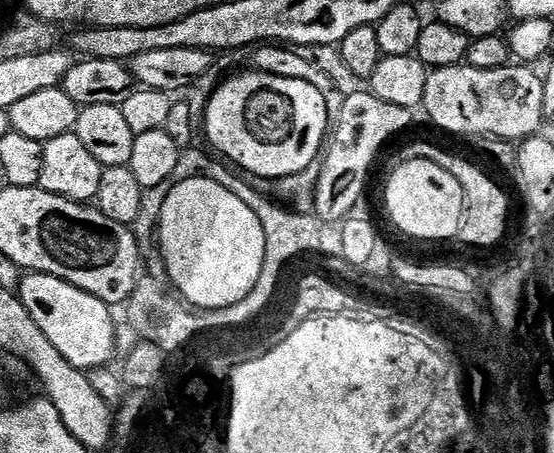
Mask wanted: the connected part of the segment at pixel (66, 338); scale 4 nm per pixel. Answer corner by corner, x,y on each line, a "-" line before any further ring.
27,272
19,279
19,299
29,308
29,316
37,320
37,328
49,336
49,344
78,370
90,372
97,366
108,365
115,351
116,320
111,319
112,307
97,300
89,292
61,280
57,276

